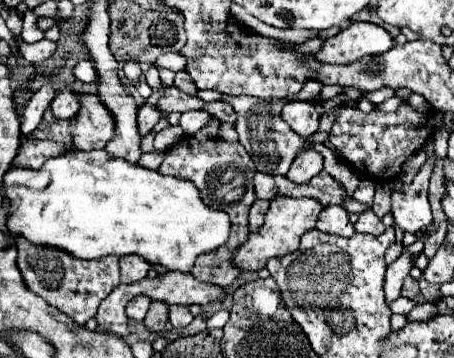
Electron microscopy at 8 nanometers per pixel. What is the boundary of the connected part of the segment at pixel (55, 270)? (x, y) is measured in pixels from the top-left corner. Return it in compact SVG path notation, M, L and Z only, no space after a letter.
M23 236L17 238L17 250L17 266L27 288L73 318L77 324L85 324L89 318L93 318L101 300L107 298L107 294L119 284L119 258L115 256L99 260L79 260L61 248L31 244Z

